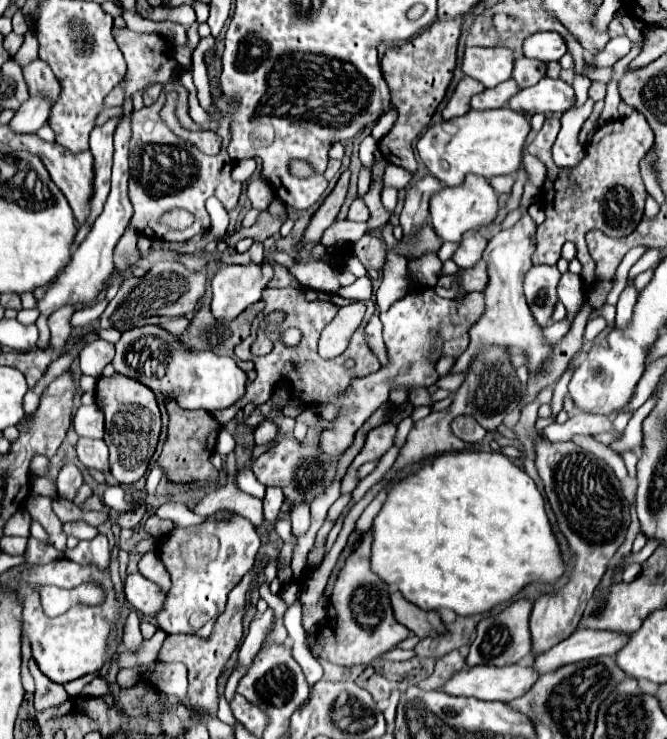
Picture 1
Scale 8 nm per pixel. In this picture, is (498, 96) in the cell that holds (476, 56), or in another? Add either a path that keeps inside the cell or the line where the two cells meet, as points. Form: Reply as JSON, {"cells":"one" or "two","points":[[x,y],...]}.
{"cells":"two","points":[[486,88],[496,87],[497,85],[503,83],[503,81],[507,81],[507,79],[512,78]]}

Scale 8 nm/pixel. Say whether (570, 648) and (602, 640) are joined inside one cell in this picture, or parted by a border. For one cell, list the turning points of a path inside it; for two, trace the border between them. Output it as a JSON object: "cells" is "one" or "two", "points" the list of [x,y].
{"cells":"one","points":[[586,646]]}

